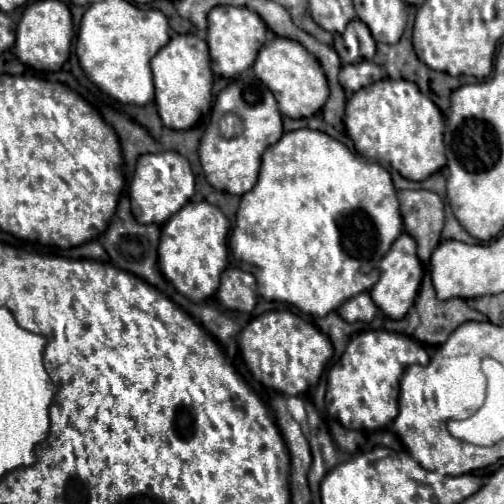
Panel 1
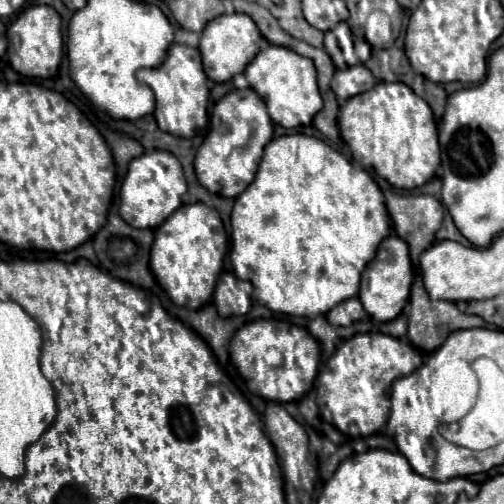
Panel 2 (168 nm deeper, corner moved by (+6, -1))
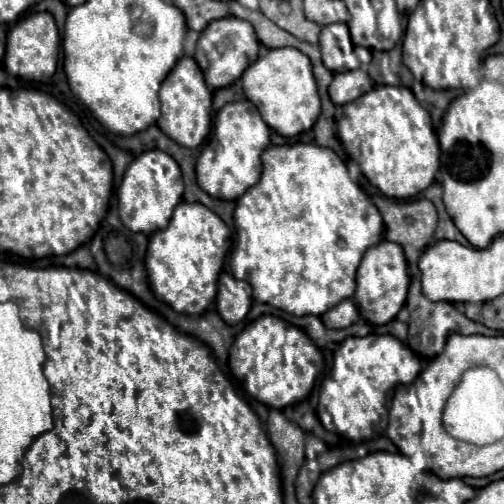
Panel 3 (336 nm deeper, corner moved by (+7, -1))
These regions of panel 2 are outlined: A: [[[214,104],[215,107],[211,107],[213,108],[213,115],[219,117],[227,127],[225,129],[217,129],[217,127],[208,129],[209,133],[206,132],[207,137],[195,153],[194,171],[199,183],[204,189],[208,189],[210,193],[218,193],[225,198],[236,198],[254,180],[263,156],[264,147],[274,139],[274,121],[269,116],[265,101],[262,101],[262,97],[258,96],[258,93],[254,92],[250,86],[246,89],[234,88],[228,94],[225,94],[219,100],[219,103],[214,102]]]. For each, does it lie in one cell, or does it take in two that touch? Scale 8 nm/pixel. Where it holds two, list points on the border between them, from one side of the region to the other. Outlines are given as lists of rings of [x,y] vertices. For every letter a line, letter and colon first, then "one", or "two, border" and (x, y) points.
A: one

